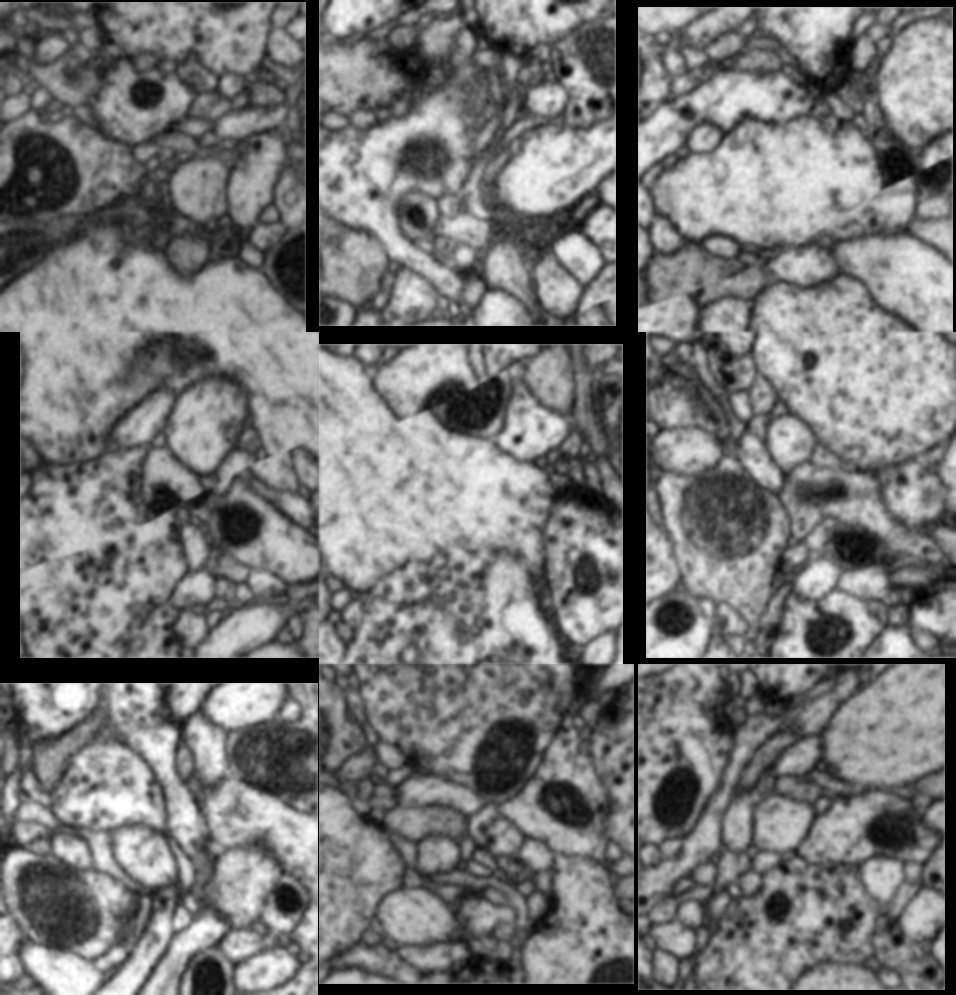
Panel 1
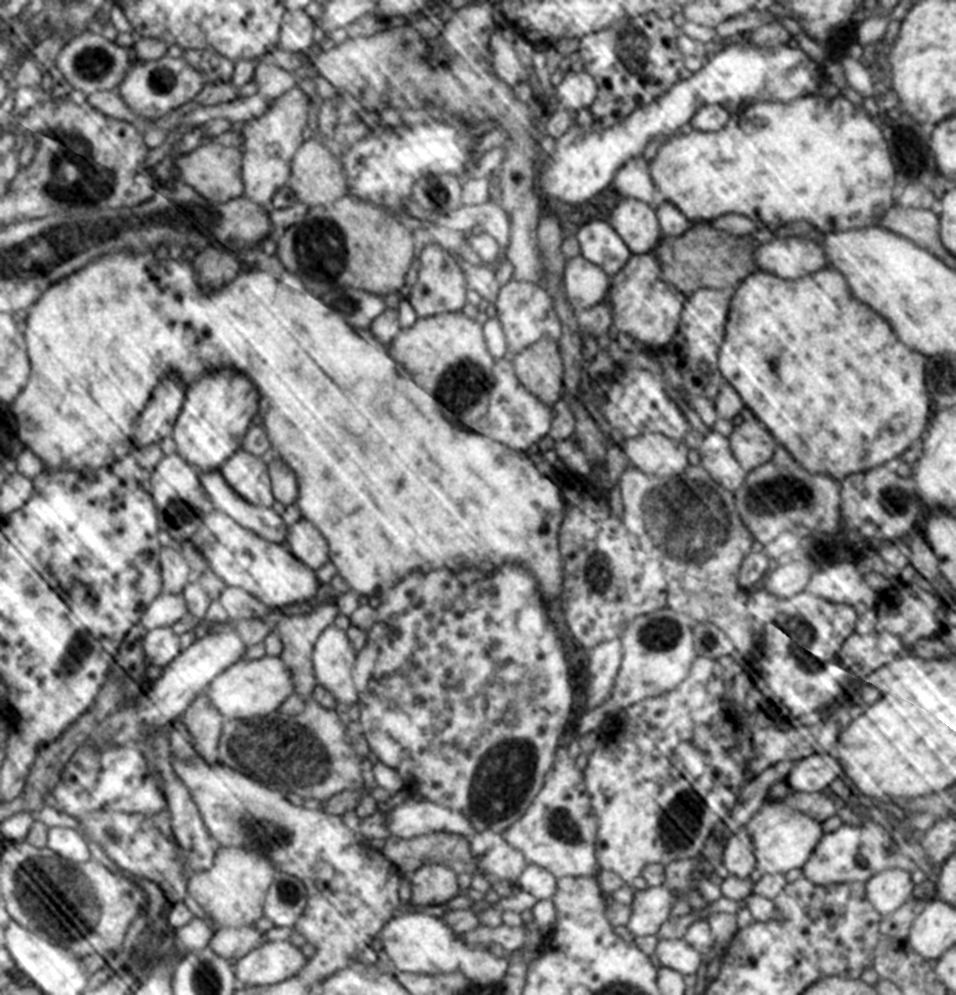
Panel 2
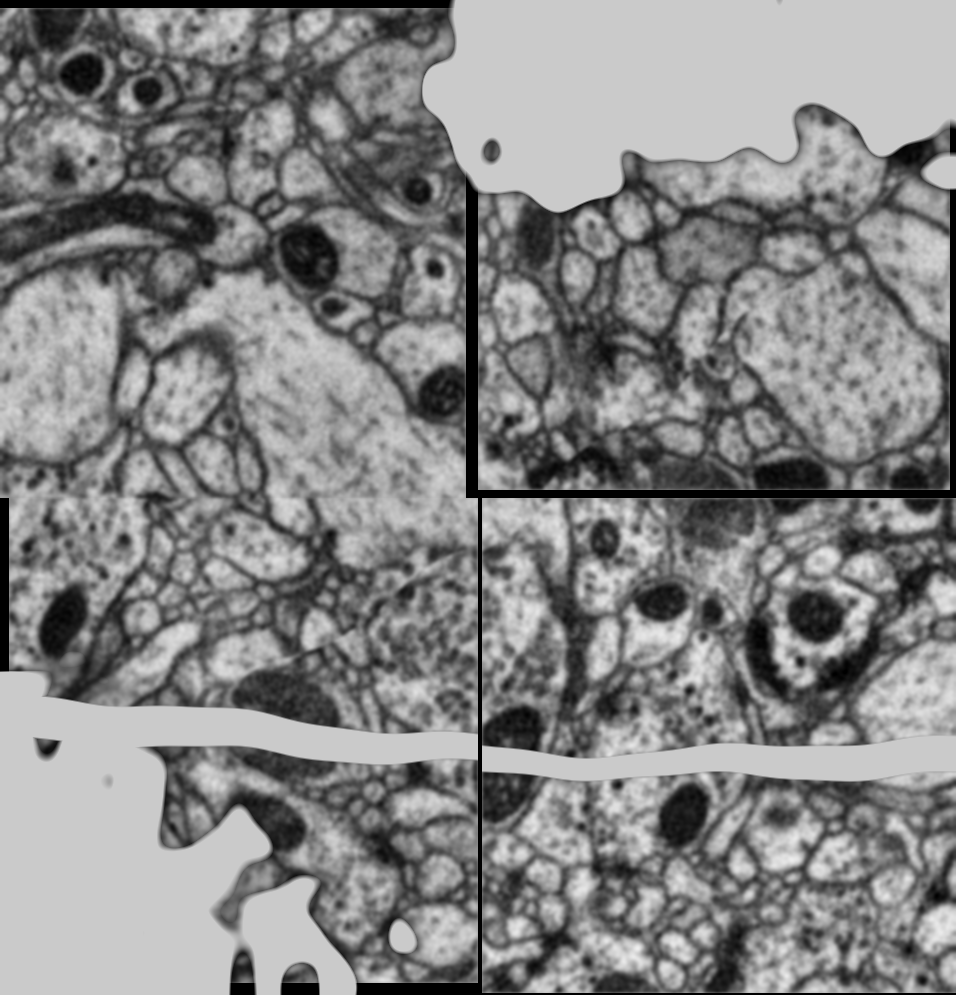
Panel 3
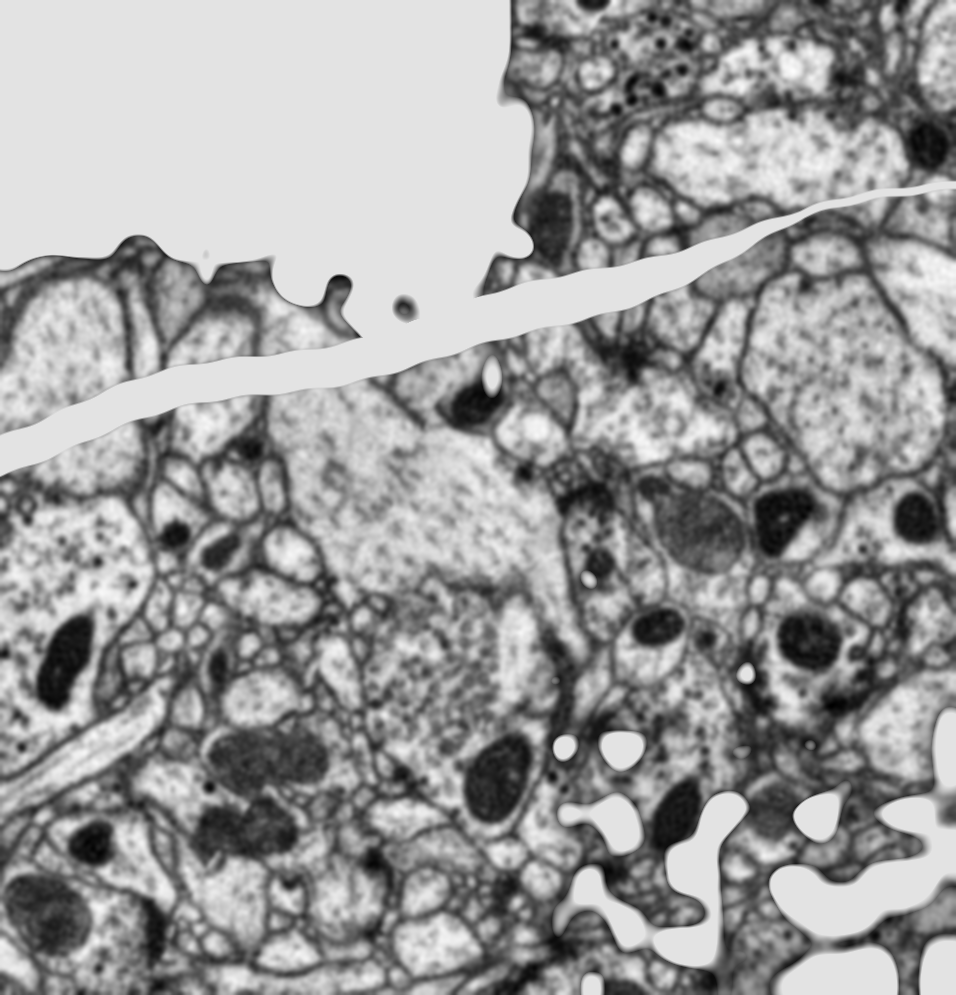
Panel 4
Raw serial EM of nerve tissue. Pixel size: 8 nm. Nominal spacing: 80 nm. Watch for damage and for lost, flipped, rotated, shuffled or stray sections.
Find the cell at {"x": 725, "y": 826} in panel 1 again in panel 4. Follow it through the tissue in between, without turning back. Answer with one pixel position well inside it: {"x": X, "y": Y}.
{"x": 736, "y": 868}

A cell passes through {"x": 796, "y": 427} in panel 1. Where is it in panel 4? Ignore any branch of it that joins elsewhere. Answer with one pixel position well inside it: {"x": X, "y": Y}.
{"x": 765, "y": 458}

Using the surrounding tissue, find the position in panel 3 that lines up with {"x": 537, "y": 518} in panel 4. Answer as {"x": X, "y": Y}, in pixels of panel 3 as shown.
{"x": 519, "y": 503}

